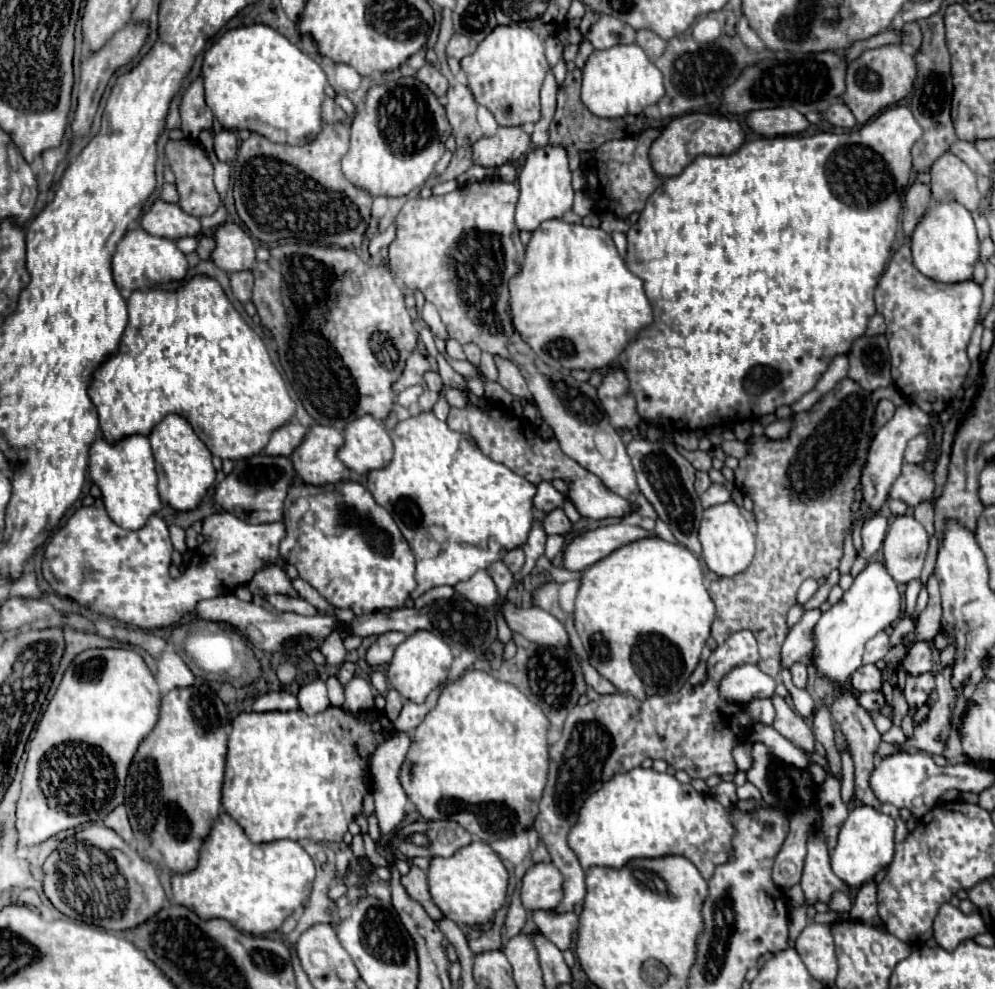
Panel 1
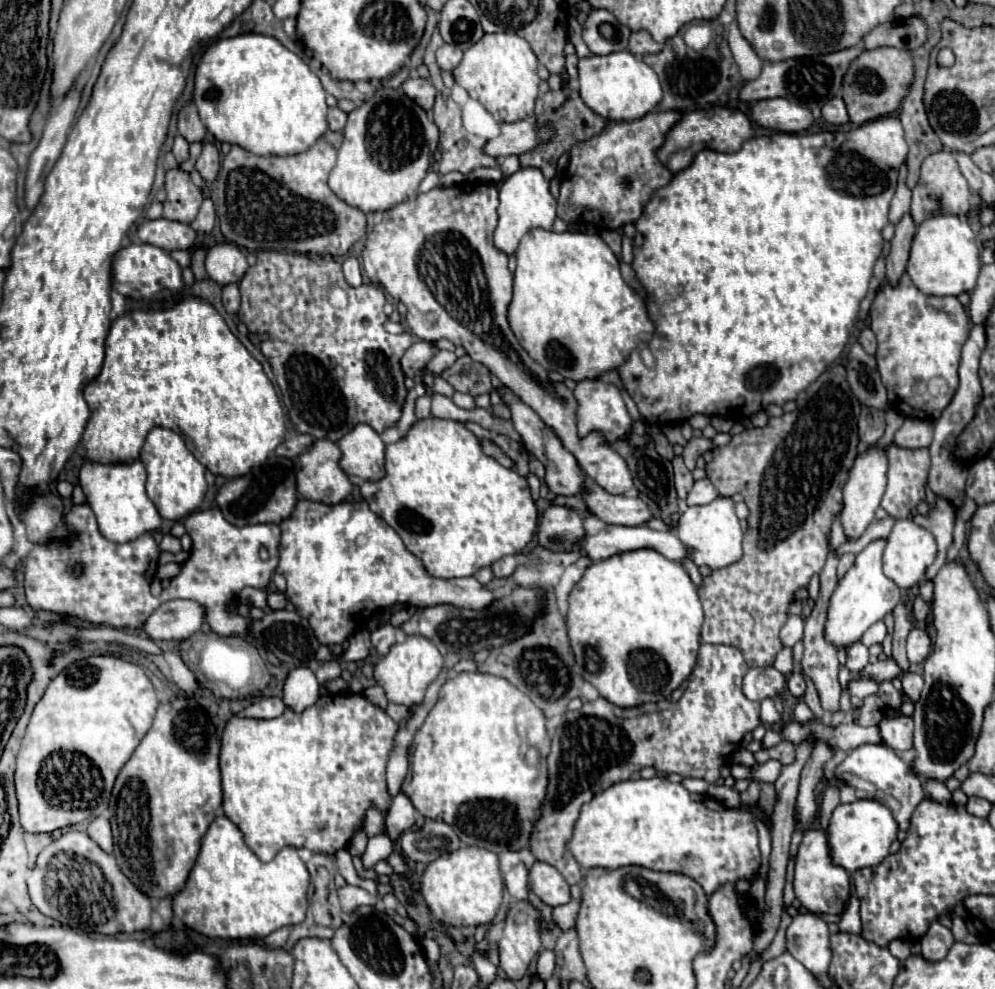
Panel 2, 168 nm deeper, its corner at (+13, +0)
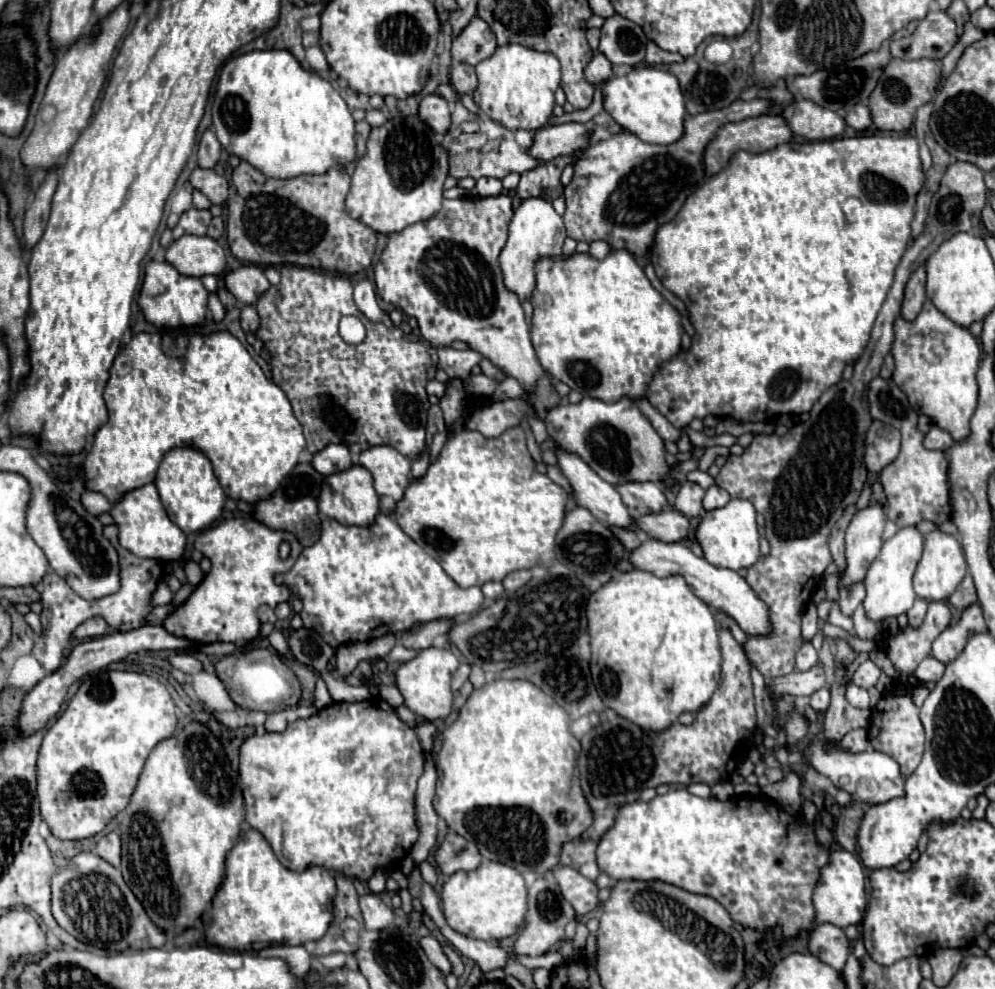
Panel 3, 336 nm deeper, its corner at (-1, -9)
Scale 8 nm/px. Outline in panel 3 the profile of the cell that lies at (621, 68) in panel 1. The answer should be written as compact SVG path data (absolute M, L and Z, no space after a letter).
M635 68L623 76L609 78L603 88L603 96L605 110L613 116L613 120L627 132L639 136L643 142L673 144L685 132L685 98L681 94L679 80L671 72L659 68Z

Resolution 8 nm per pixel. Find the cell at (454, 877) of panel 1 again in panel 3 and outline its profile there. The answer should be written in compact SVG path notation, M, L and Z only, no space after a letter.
M483 860L477 870L455 872L441 890L441 904L447 924L469 938L503 940L513 936L527 914L527 888L523 876L501 862Z

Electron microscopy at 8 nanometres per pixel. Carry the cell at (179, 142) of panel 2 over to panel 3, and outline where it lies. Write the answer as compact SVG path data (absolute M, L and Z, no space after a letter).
M195 168L191 178L189 178L191 186L199 192L203 192L211 204L219 204L223 206L227 196L229 196L229 184L223 176L215 174L213 170L203 170L203 168Z

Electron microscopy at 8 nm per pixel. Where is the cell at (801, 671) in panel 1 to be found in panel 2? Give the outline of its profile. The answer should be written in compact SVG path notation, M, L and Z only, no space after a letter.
M791 673L787 677L787 689L795 695L795 697L801 697L805 693L805 679L801 673Z

